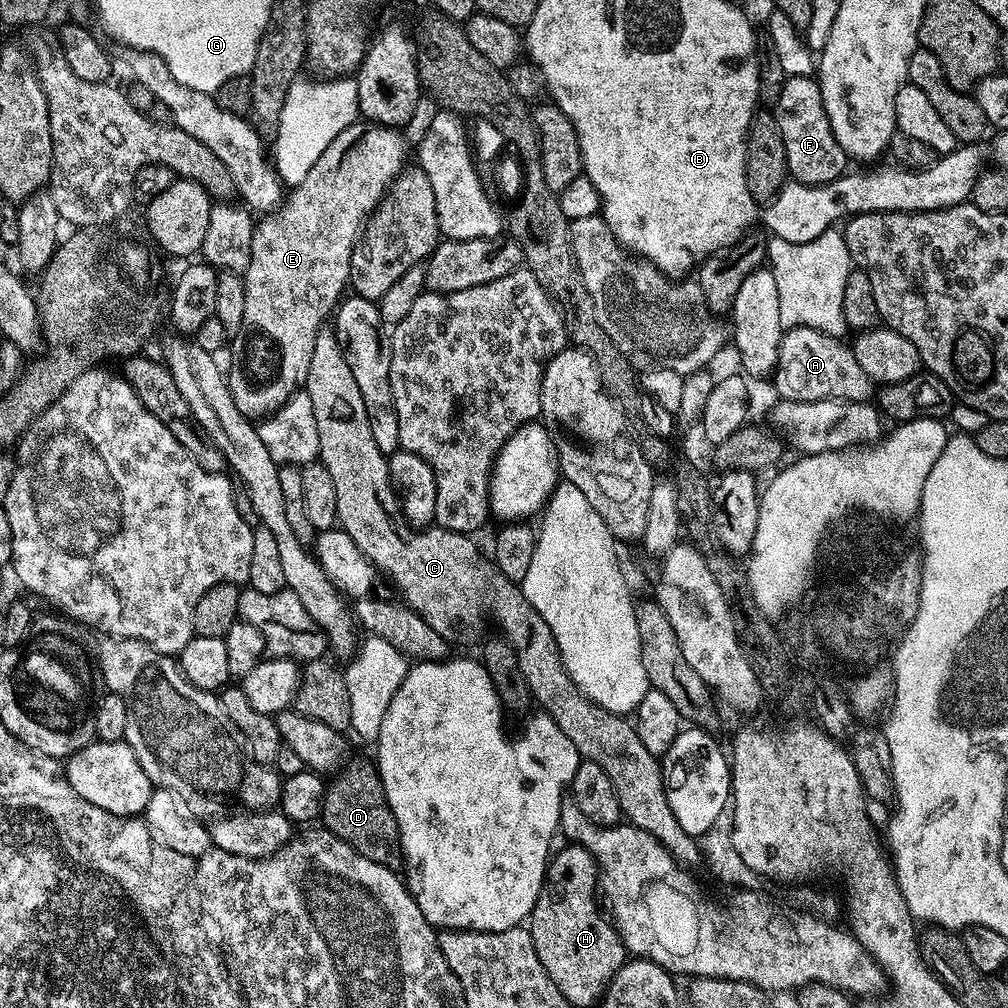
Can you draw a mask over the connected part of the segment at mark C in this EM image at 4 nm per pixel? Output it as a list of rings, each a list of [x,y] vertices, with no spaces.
[[[322,334],[316,339],[314,358],[310,360],[310,370],[306,381],[306,391],[310,398],[310,406],[314,406],[314,418],[318,421],[318,460],[326,466],[337,491],[337,514],[339,527],[355,542],[369,563],[375,565],[382,573],[385,572],[396,583],[401,592],[403,603],[413,608],[418,615],[445,642],[456,634],[456,626],[468,626],[470,620],[470,594],[482,592],[488,580],[480,584],[468,584],[468,578],[488,578],[488,568],[484,562],[488,556],[476,549],[471,535],[462,532],[451,532],[439,526],[427,529],[430,538],[426,538],[426,530],[414,530],[404,517],[402,502],[394,502],[396,496],[390,496],[390,485],[394,477],[390,467],[389,457],[378,446],[370,428],[370,418],[366,414],[366,402],[362,402],[362,390],[358,390],[358,382],[354,382],[354,374],[350,374],[350,366],[346,366],[344,350],[337,342],[335,335]]]

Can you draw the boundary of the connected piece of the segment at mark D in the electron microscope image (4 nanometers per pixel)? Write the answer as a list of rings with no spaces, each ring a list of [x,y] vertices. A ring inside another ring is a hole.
[[[369,766],[361,770],[360,776],[344,776],[333,788],[331,785],[322,813],[323,827],[346,842],[360,856],[370,858],[370,862],[395,869],[396,863],[402,860],[402,837],[388,805],[380,773],[375,767]]]

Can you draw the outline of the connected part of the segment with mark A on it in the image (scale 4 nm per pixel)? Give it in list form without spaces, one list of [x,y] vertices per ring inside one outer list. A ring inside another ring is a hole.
[[[790,328],[781,335],[780,349],[774,369],[776,392],[781,401],[814,402],[815,400],[842,400],[850,404],[871,401],[874,382],[858,366],[855,351],[844,345],[843,339],[828,336],[813,328]]]

